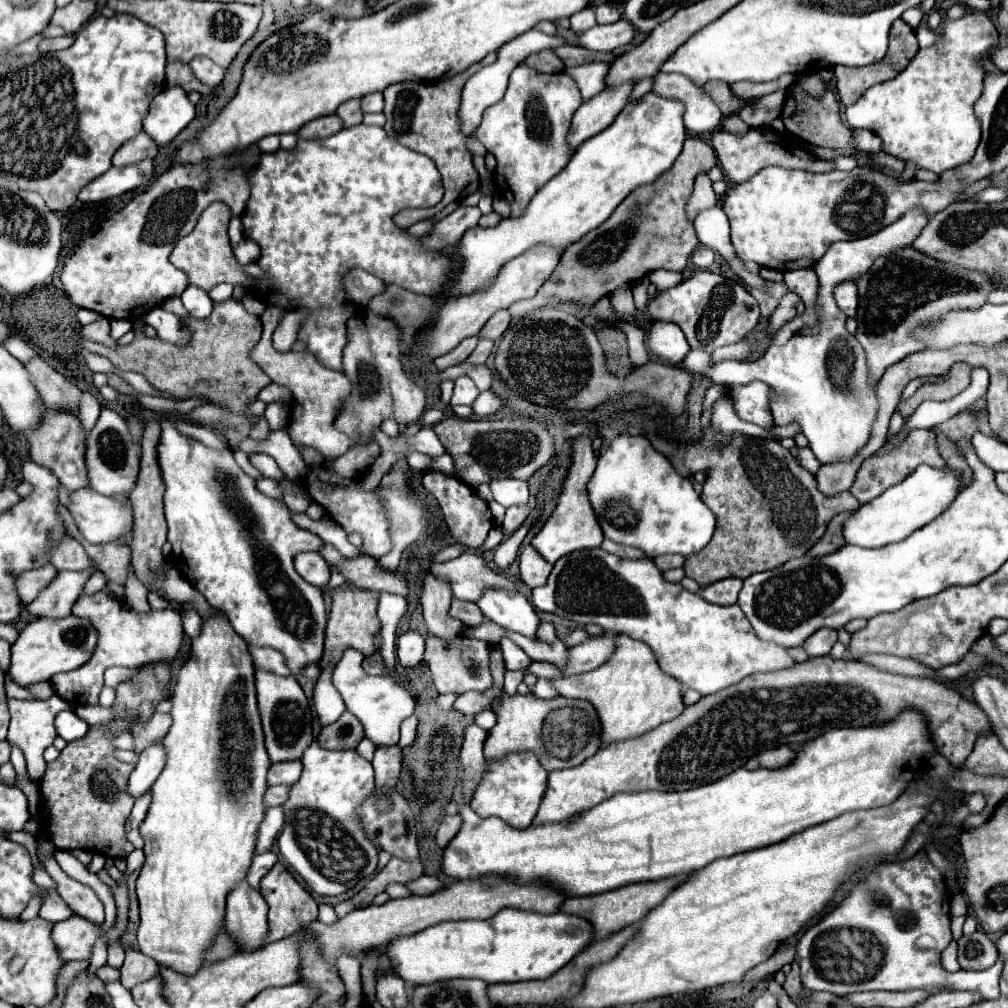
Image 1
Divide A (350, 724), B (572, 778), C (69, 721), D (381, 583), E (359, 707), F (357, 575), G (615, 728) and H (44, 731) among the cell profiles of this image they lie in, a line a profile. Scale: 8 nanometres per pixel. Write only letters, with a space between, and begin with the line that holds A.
A
B
C
D F
E
G
H

